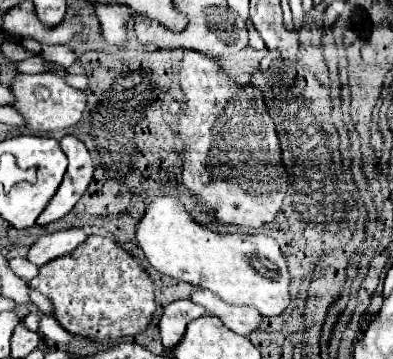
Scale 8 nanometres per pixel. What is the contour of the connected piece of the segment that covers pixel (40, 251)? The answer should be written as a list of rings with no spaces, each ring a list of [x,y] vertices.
[[[62,229],[62,231],[46,233],[34,241],[26,259],[36,267],[42,267],[46,261],[74,251],[76,245],[80,245],[84,239],[86,233],[82,229]]]

